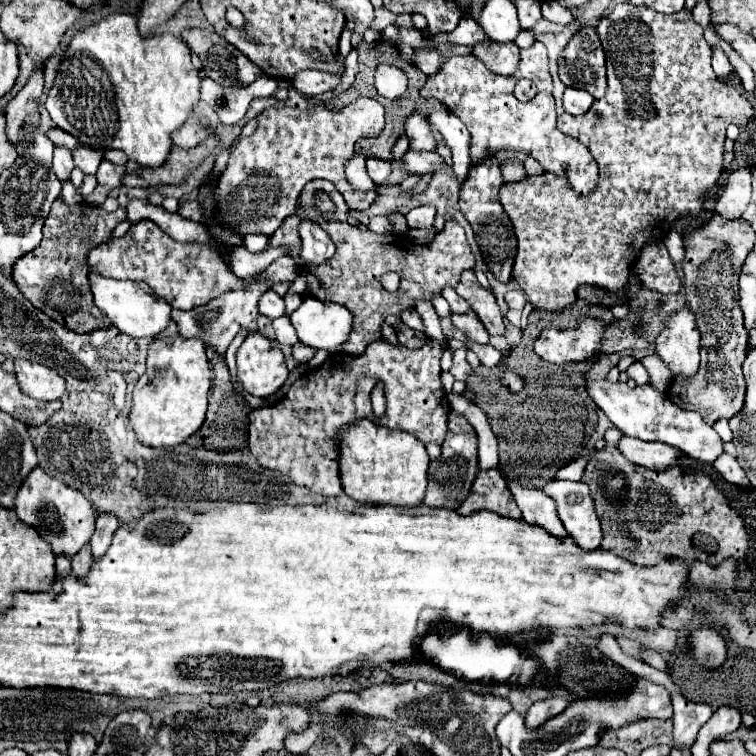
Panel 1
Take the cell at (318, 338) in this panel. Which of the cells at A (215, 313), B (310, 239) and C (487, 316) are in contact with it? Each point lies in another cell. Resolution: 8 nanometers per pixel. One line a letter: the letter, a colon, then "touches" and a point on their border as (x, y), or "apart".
A: apart
B: apart
C: apart

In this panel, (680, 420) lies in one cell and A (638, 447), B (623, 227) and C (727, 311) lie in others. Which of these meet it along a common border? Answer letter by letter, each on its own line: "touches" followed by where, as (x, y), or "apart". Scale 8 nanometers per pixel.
A: touches (656, 441)
B: apart
C: touches (687, 409)

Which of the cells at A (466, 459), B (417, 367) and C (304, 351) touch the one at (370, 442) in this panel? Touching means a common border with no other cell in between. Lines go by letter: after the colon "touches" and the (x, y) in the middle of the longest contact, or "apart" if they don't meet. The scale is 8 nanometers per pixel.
A: touches (427, 482)
B: touches (378, 425)
C: apart

